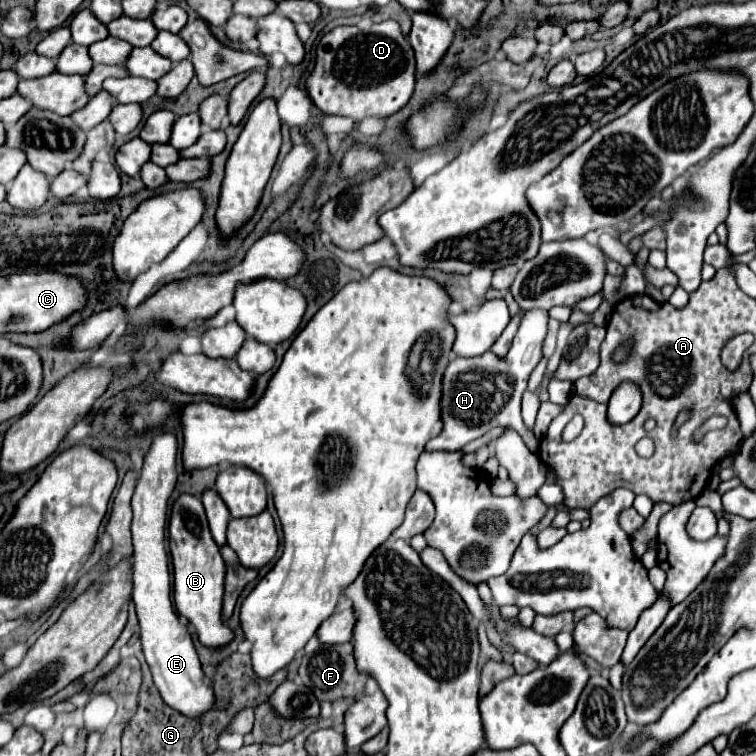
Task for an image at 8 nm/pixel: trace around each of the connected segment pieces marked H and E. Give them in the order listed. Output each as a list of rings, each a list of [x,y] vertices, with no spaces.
[[[529,310],[523,314],[517,336],[507,358],[497,358],[493,352],[475,358],[455,358],[449,362],[443,378],[443,432],[427,444],[427,450],[461,450],[465,444],[481,438],[491,428],[513,426],[527,448],[535,454],[539,440],[533,440],[533,432],[521,420],[521,396],[527,390],[531,370],[543,358],[543,340],[547,336],[547,310]]]
[[[159,432],[149,452],[145,454],[139,482],[135,486],[131,506],[133,506],[133,604],[137,610],[141,626],[141,648],[143,656],[151,668],[153,682],[167,706],[181,712],[187,718],[201,718],[211,710],[215,694],[211,686],[203,680],[201,662],[193,648],[193,640],[187,626],[179,622],[171,602],[171,582],[169,582],[169,558],[165,550],[165,522],[167,522],[167,502],[177,482],[177,436],[173,432]]]

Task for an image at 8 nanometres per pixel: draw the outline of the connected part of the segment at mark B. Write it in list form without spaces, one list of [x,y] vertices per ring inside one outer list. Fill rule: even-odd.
[[[207,490],[201,496],[201,500],[191,494],[183,494],[173,504],[173,514],[171,514],[171,524],[169,524],[169,548],[171,548],[173,576],[175,576],[173,578],[173,588],[175,588],[173,600],[175,600],[177,612],[185,616],[191,626],[195,626],[199,642],[207,648],[221,648],[221,646],[227,646],[235,638],[231,628],[225,626],[225,622],[221,620],[225,562],[219,554],[219,546],[227,544],[225,530],[227,530],[231,514],[215,490]],[[207,520],[209,520],[209,526],[207,526]]]

